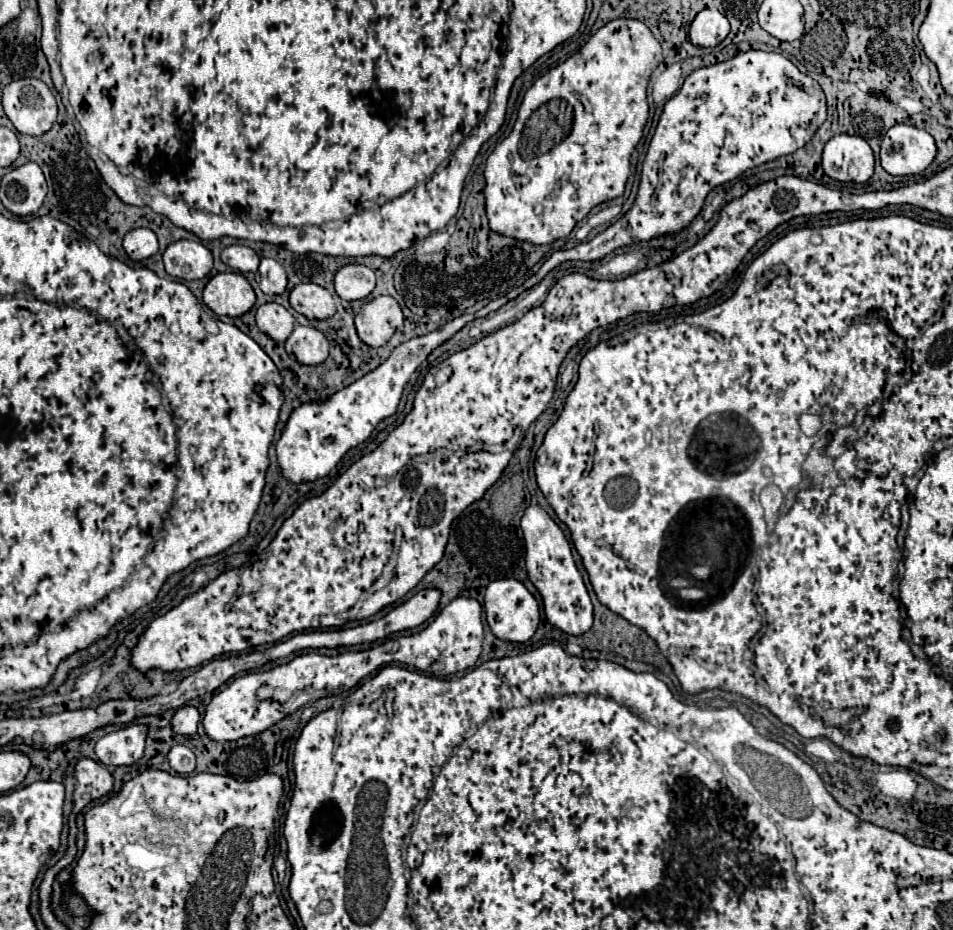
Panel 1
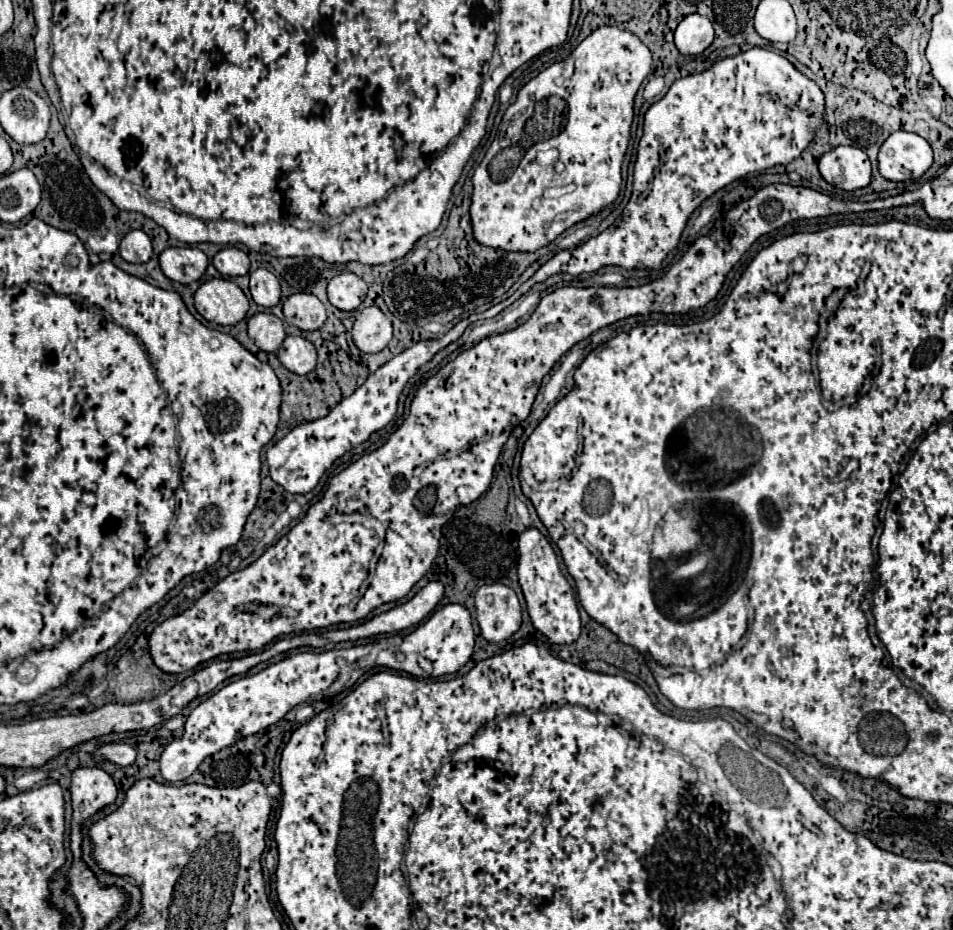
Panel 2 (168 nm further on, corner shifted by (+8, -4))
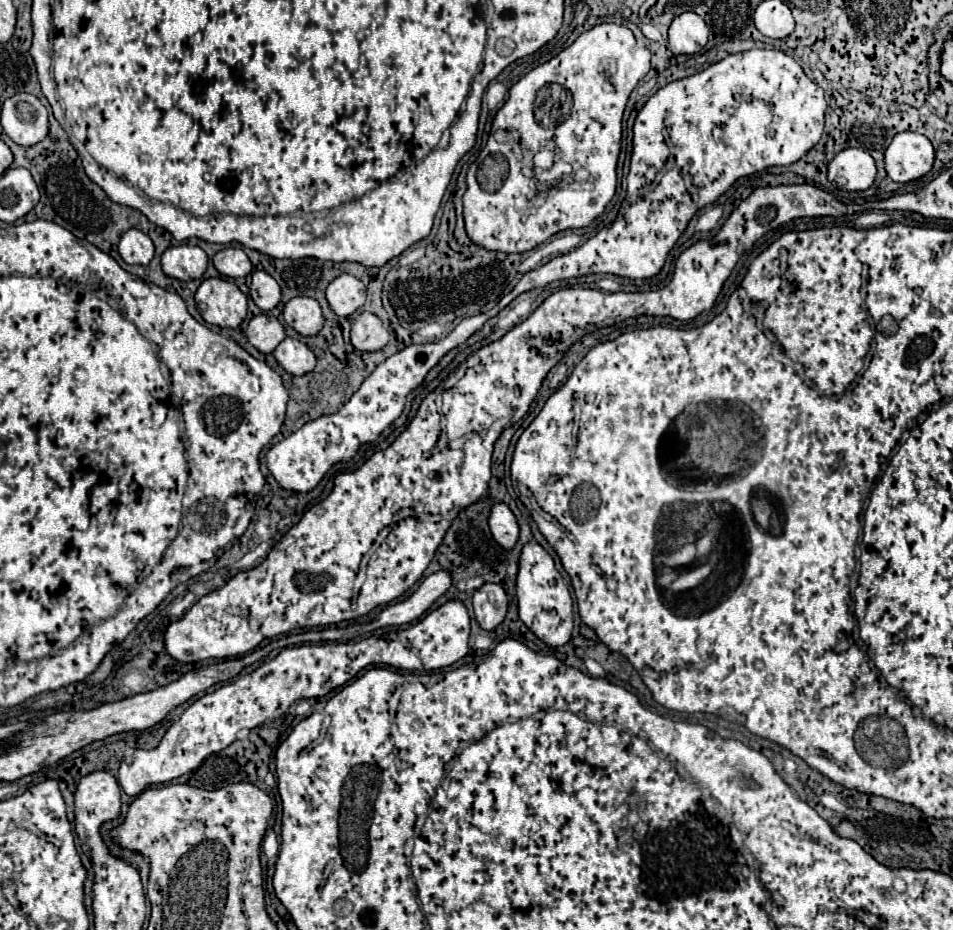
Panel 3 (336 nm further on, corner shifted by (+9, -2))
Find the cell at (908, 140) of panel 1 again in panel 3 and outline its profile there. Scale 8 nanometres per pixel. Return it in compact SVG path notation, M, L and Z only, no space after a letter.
M899 132L885 150L885 170L893 182L911 182L933 168L935 150L923 134Z

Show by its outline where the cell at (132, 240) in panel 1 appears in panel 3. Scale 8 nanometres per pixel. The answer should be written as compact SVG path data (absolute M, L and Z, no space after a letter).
M131 228L121 236L119 254L127 264L149 264L153 258L153 242L145 232Z

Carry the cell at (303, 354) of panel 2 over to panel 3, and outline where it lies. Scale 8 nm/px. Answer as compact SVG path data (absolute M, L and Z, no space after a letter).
M285 338L273 354L285 372L293 376L303 376L315 368L315 354L307 344L295 338Z

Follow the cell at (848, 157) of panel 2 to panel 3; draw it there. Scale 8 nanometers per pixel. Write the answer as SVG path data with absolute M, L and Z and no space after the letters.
M845 148L829 162L827 178L841 190L867 190L875 180L875 160L863 148Z

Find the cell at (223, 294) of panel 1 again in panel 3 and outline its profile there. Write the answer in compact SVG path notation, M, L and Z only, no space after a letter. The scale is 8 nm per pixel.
M207 278L195 292L197 310L207 324L237 328L247 316L247 296L229 280Z

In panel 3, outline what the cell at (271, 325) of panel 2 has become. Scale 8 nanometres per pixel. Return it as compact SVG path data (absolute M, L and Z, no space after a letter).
M259 314L255 318L251 318L245 336L249 340L249 344L253 344L259 352L273 352L285 338L285 330L281 326L281 322L271 316L271 314Z

